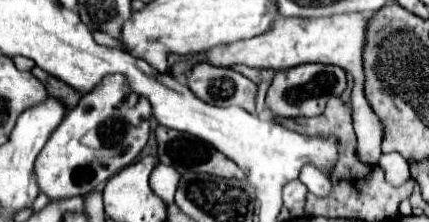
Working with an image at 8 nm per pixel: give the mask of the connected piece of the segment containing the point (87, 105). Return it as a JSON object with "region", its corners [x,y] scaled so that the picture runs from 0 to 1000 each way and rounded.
{"region":[[[245,342],[212,414],[193,423],[184,468],[166,486],[152,541],[110,631],[86,712],[86,829],[96,865],[124,901],[166,883],[207,883],[231,856],[245,811],[310,739],[343,658],[352,604],[352,468],[301,396],[296,342]]]}

